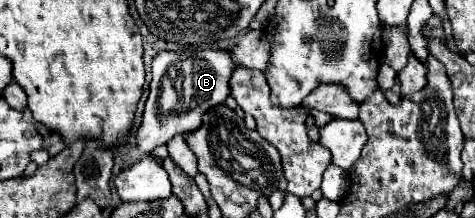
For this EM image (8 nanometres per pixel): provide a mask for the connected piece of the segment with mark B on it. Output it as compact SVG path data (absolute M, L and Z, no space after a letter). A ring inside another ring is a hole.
M184 47L178 51L162 51L152 61L152 81L150 81L150 95L144 107L142 125L138 127L138 147L142 151L152 151L158 145L168 143L174 135L192 133L202 125L202 117L212 107L224 105L230 97L230 77L238 65L234 63L230 51L220 49L198 49L198 47ZM164 89L176 89L174 105L162 107L162 93Z

